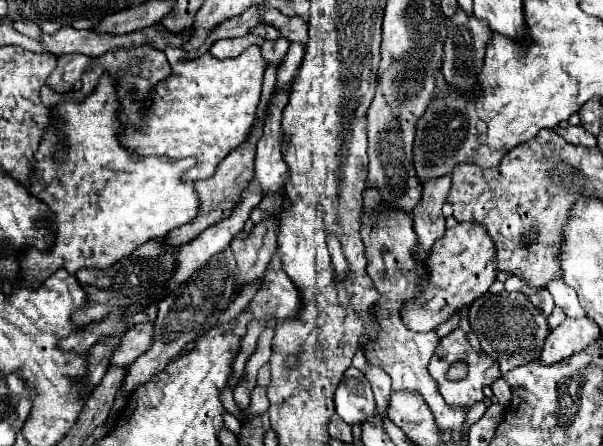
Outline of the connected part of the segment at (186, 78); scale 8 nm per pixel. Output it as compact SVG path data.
M167 46L165 56L171 64L171 74L149 94L149 112L153 116L141 128L125 128L119 142L135 154L163 154L171 160L193 156L197 164L183 174L183 180L203 180L213 176L223 156L247 140L261 98L265 72L261 50L251 46L233 60L215 60L209 52L185 60L181 48Z

